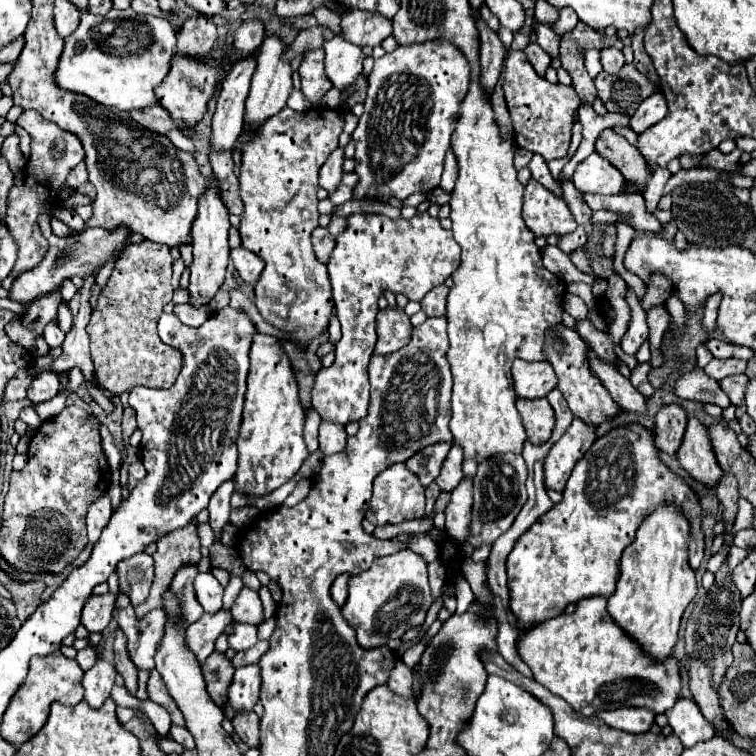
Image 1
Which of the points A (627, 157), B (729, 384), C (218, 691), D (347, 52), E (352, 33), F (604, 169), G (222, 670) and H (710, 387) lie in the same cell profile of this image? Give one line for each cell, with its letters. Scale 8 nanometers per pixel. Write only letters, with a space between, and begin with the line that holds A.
A
B
C G
D
E
F
H

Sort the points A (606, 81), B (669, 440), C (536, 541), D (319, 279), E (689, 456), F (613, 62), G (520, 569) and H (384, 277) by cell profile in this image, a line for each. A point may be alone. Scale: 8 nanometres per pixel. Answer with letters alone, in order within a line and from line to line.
A
B
C G
D
E
F
H

